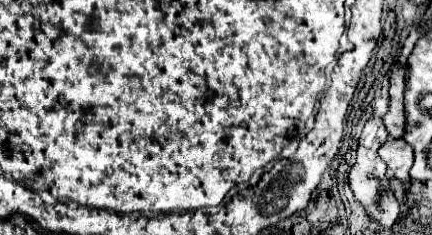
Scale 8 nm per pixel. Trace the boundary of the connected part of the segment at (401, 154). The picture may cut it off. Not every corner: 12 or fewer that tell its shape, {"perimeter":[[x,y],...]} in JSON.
{"perimeter":[[401,139],[381,145],[379,157],[399,181],[409,179],[413,149]]}

